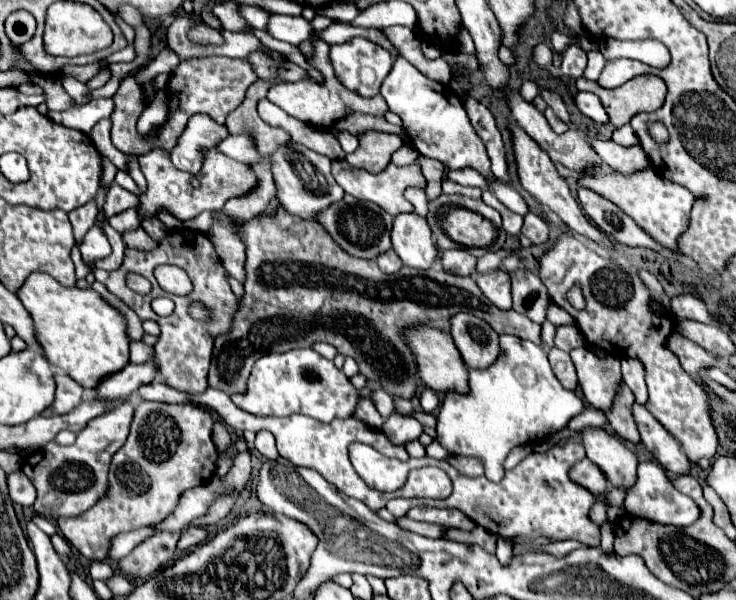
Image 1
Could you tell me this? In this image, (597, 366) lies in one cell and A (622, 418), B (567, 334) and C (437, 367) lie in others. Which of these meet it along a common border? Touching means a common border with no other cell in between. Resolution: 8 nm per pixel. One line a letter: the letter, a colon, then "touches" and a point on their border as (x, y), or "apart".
A: touches (613, 396)
B: touches (577, 347)
C: apart

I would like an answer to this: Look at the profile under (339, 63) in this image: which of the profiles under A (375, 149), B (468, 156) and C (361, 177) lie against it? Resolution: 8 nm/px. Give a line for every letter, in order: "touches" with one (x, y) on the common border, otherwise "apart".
A: apart
B: touches (386, 75)
C: apart

